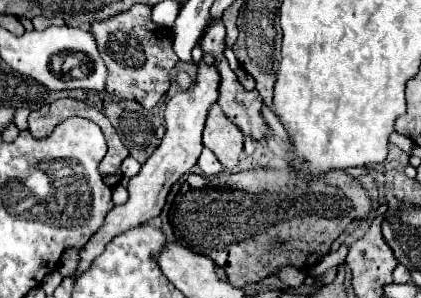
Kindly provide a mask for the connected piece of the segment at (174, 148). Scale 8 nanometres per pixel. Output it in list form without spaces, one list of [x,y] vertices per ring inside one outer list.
[[[203,61],[197,65],[197,77],[195,83],[189,91],[179,91],[175,97],[169,99],[167,109],[165,109],[165,137],[161,141],[161,145],[155,149],[155,153],[147,159],[147,163],[141,167],[141,171],[129,179],[129,199],[123,205],[115,205],[107,217],[105,223],[101,225],[101,229],[85,243],[85,247],[79,251],[79,265],[77,271],[73,275],[73,279],[77,279],[83,271],[87,271],[87,267],[91,267],[93,259],[97,255],[103,253],[105,245],[119,233],[139,227],[141,223],[159,217],[159,213],[163,211],[163,205],[167,201],[167,195],[171,191],[171,187],[179,181],[181,175],[189,173],[189,169],[197,163],[197,157],[201,155],[203,143],[201,143],[201,133],[205,127],[205,119],[207,119],[207,111],[211,109],[211,103],[215,103],[219,97],[219,71],[215,71],[213,65],[205,65]]]

